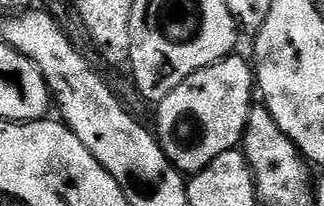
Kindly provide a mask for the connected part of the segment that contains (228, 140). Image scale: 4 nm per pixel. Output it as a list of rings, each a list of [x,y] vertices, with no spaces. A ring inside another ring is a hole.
[[[227,57],[187,76],[179,88],[156,103],[156,140],[167,160],[186,176],[197,174],[215,156],[223,156],[223,152],[242,145],[249,112],[255,105],[255,70],[248,61],[237,57]]]

